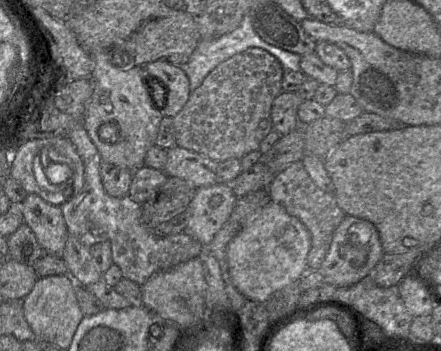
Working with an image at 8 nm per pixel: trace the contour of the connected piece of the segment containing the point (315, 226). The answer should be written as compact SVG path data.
M301 160L276 174L268 192L272 202L284 207L289 215L299 219L309 231L311 247L307 255L307 267L308 270L318 270L328 252L335 229L346 215L338 206L334 194L324 192L315 185Z

